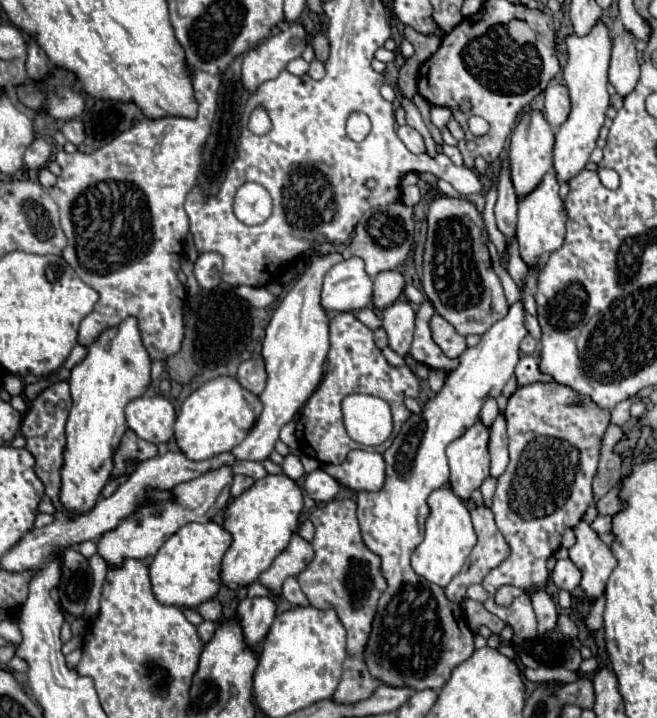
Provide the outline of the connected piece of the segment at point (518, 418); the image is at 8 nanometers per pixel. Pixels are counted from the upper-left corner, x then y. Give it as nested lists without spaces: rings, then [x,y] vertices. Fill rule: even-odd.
[[[526,384],[520,386],[508,400],[506,408],[510,464],[498,478],[492,514],[498,530],[510,544],[510,558],[494,568],[482,582],[488,590],[484,608],[514,630],[514,642],[532,640],[536,632],[536,616],[526,594],[516,596],[510,606],[496,604],[494,596],[500,586],[540,586],[546,588],[546,560],[560,548],[566,528],[574,528],[588,506],[594,506],[592,478],[600,460],[602,436],[610,424],[610,412],[598,408],[590,398],[576,394],[560,384]]]

